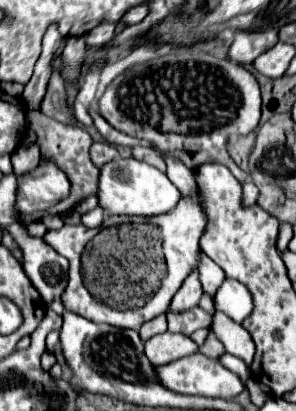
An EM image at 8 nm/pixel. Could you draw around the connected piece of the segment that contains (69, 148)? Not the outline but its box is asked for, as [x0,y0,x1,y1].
[17,112,99,226]

